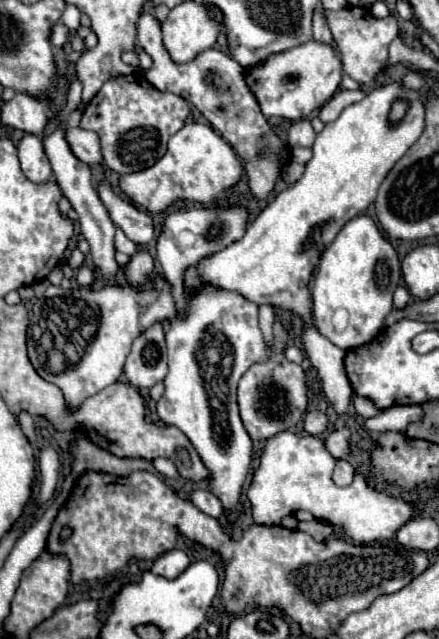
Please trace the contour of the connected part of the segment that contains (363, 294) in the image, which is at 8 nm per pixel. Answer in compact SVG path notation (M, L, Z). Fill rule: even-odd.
M366 215L350 219L332 245L322 253L318 273L314 275L312 309L318 331L344 351L370 343L370 339L380 333L384 319L392 311L392 293L398 287L398 281L398 255L394 247L380 235L376 223ZM338 309L348 313L348 327L334 319Z

